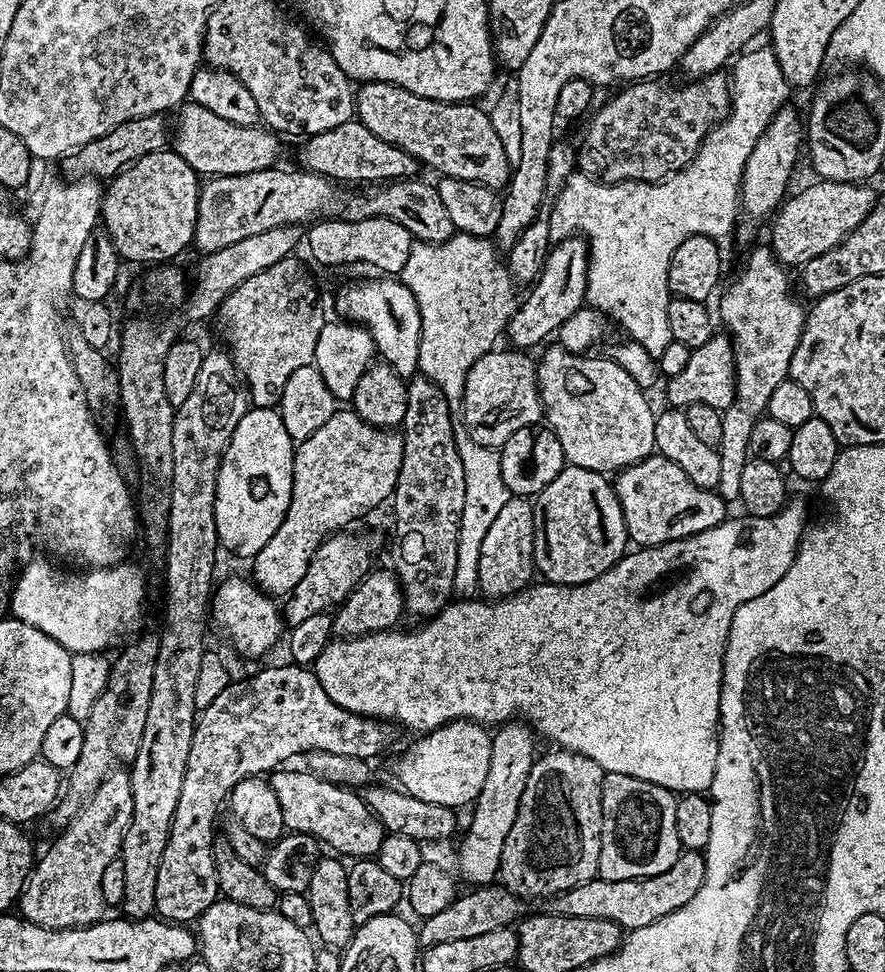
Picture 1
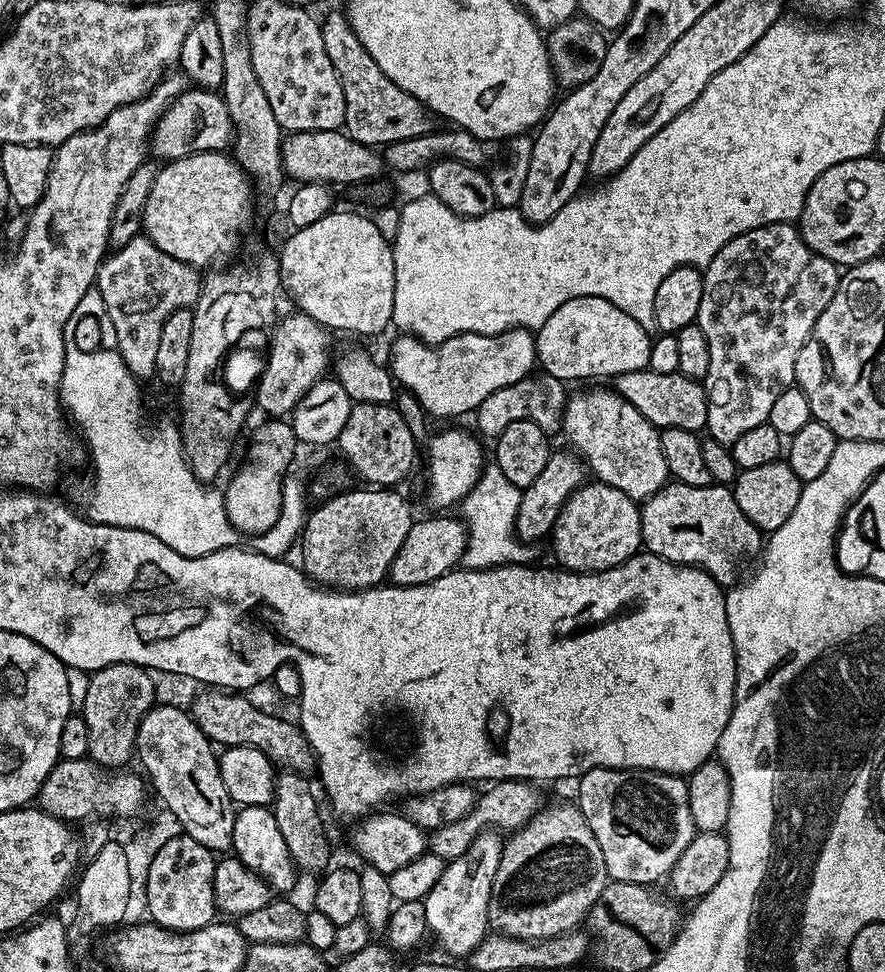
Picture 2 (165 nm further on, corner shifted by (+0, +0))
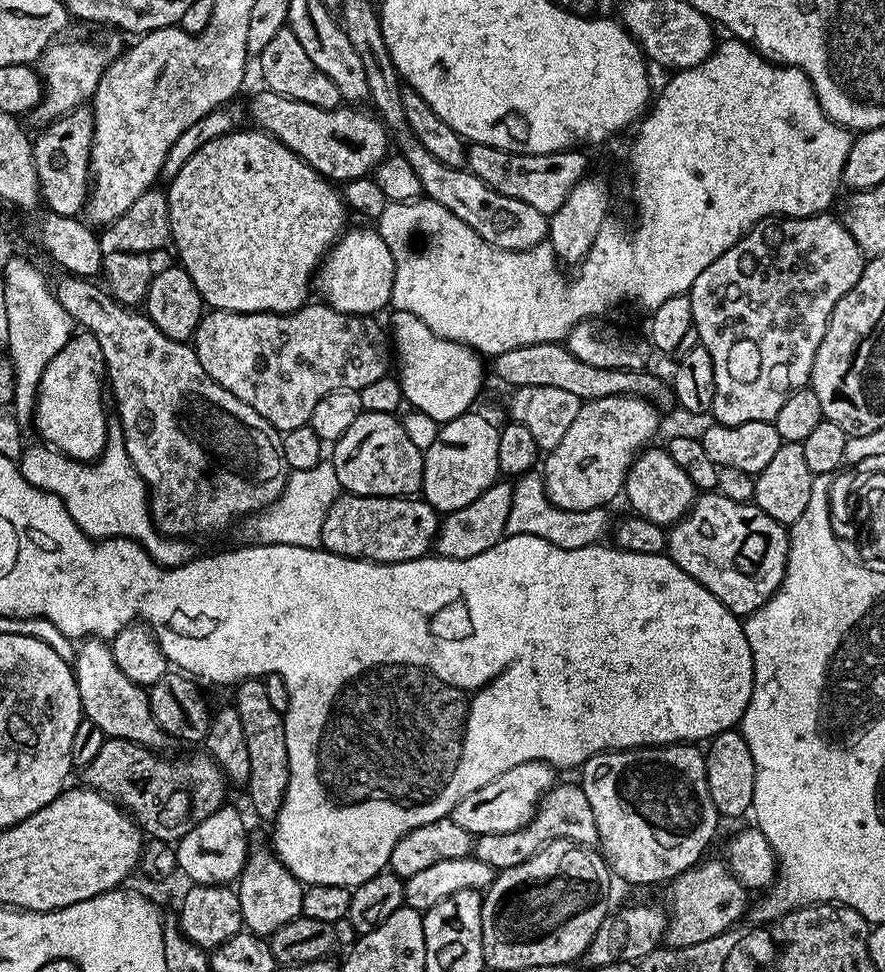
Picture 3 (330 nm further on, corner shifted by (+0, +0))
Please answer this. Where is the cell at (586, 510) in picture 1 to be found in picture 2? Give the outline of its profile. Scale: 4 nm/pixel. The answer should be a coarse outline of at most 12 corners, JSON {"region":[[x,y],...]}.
{"region":[[585,482],[550,533],[555,563],[605,572],[641,551],[641,505]]}

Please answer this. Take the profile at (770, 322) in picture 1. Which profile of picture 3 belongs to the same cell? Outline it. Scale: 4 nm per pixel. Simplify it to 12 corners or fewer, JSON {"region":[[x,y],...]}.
{"region":[[832,214],[755,224],[694,282],[717,424],[809,387],[863,250]]}

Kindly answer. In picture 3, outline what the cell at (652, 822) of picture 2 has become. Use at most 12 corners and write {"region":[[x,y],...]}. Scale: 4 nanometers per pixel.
{"region":[[695,743],[582,766],[598,848],[628,884],[701,863],[718,813]]}

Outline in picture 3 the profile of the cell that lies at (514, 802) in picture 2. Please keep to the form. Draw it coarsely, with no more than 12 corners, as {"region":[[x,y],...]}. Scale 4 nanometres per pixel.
{"region":[[579,783],[541,795],[532,819],[475,837],[478,862],[501,872],[555,840],[599,845]]}

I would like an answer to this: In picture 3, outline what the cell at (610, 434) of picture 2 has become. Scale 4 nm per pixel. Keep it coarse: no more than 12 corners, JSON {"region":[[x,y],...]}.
{"region":[[663,447],[628,467],[622,496],[635,515],[671,526],[698,490]]}

